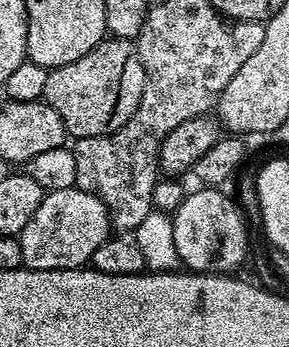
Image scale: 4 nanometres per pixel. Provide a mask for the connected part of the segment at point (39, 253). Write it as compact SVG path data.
M70 188L49 190L30 222L20 232L23 266L30 270L79 269L111 232L111 214L92 193Z

